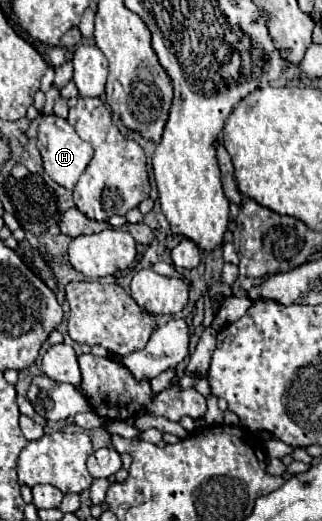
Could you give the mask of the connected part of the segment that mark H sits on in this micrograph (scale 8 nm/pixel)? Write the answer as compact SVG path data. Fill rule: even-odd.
M41 116L41 122L39 122L39 136L37 136L37 148L41 152L41 158L43 158L43 168L45 172L63 188L67 190L73 190L79 176L85 172L87 164L91 162L93 158L93 148L89 142L81 140L79 134L75 132L75 128L63 120L63 118L57 118L57 116Z

